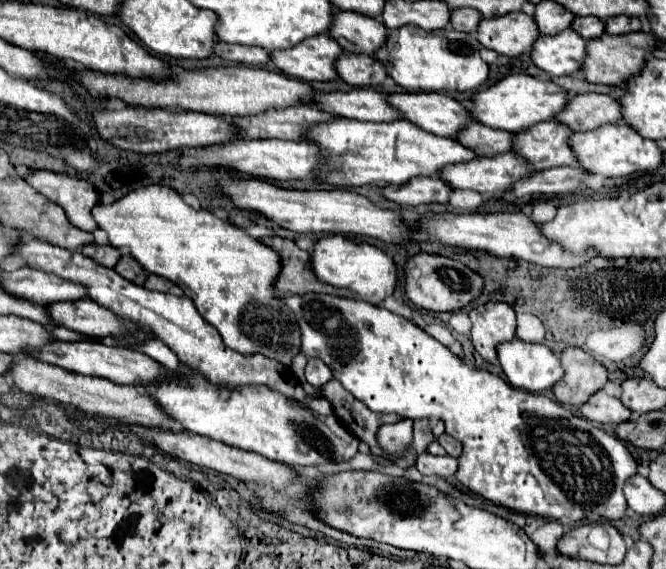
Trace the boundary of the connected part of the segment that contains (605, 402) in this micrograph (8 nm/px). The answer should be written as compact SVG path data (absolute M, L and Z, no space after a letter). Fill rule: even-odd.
M597 392L589 398L585 406L579 408L583 418L599 424L621 424L633 418L633 412L621 404L621 400L609 396L607 392Z

